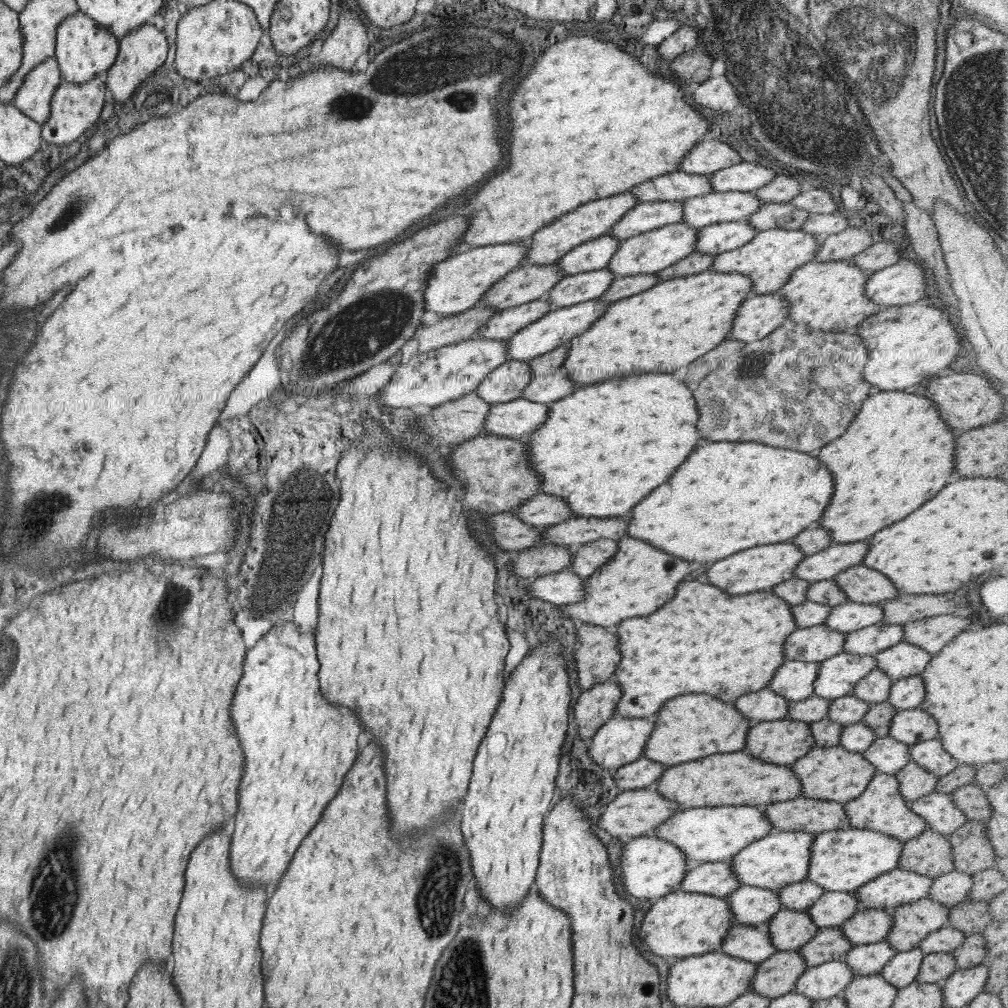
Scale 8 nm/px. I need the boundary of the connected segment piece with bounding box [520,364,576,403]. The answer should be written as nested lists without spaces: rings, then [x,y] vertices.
[[[563,364],[559,368],[555,368],[553,372],[539,370],[539,374],[531,373],[532,379],[520,392],[520,396],[525,400],[541,403],[547,401],[549,397],[565,396],[576,388],[574,382],[566,378]]]

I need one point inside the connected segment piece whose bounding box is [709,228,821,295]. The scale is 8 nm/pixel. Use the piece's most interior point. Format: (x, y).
(768, 259)

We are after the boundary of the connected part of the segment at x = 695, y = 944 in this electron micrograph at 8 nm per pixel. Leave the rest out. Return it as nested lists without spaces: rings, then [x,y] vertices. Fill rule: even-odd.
[[[677,890],[651,901],[641,918],[637,938],[650,953],[672,961],[718,951],[723,944],[722,938],[734,924],[725,898]]]

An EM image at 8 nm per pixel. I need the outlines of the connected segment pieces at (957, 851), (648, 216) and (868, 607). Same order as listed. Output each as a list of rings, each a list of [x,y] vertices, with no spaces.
[[[966,820],[947,836],[955,871],[972,875],[995,867],[996,859],[984,824],[978,820]]]
[[[679,200],[639,202],[624,212],[605,233],[622,241],[666,224],[680,222],[681,217],[682,208]]]
[[[845,601],[829,609],[824,625],[835,632],[853,632],[875,623],[880,623],[883,613],[876,603],[857,603]]]

